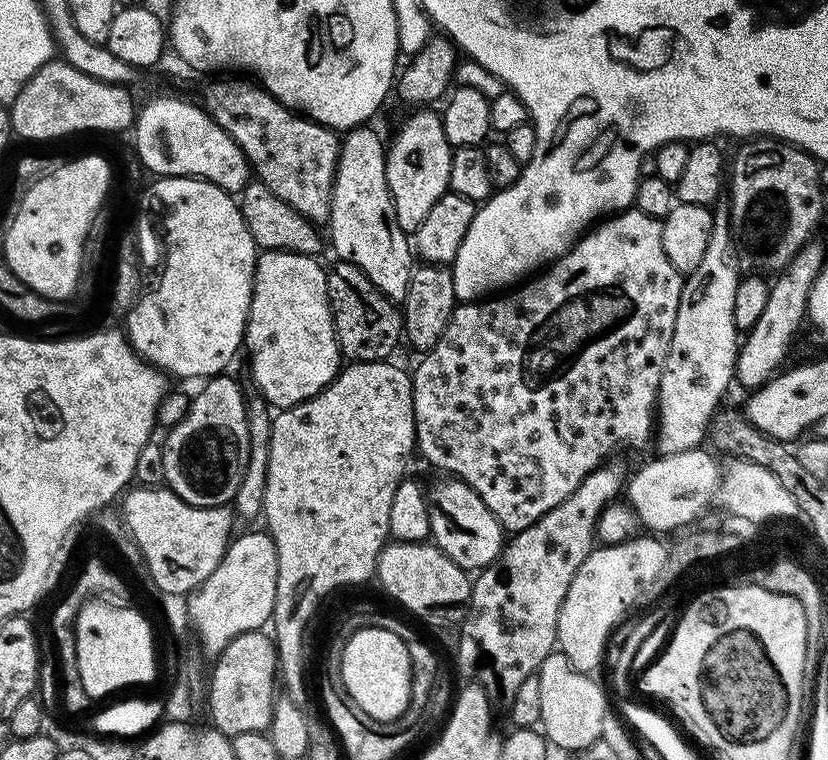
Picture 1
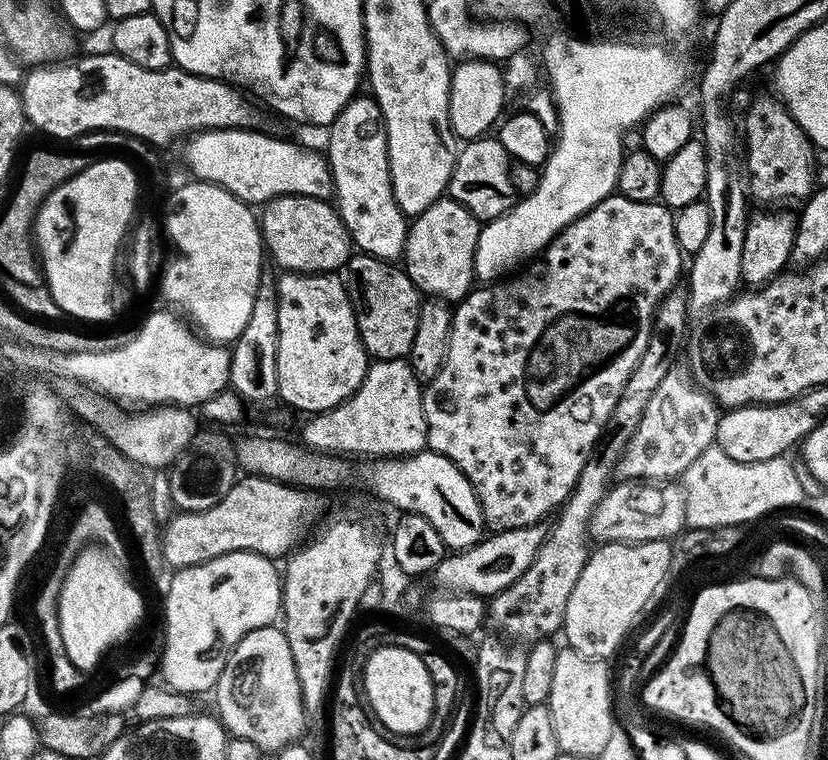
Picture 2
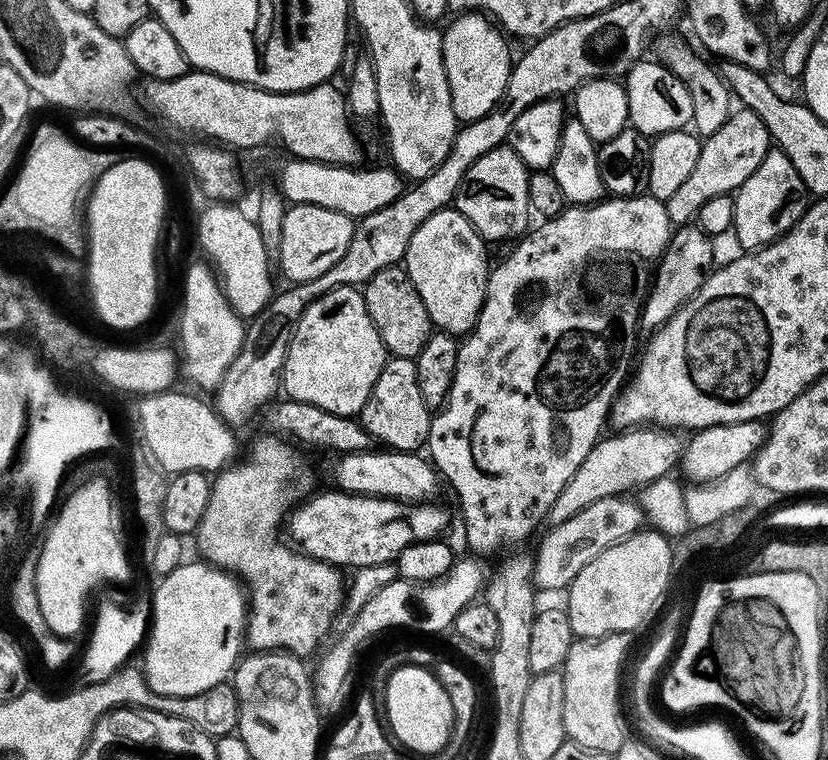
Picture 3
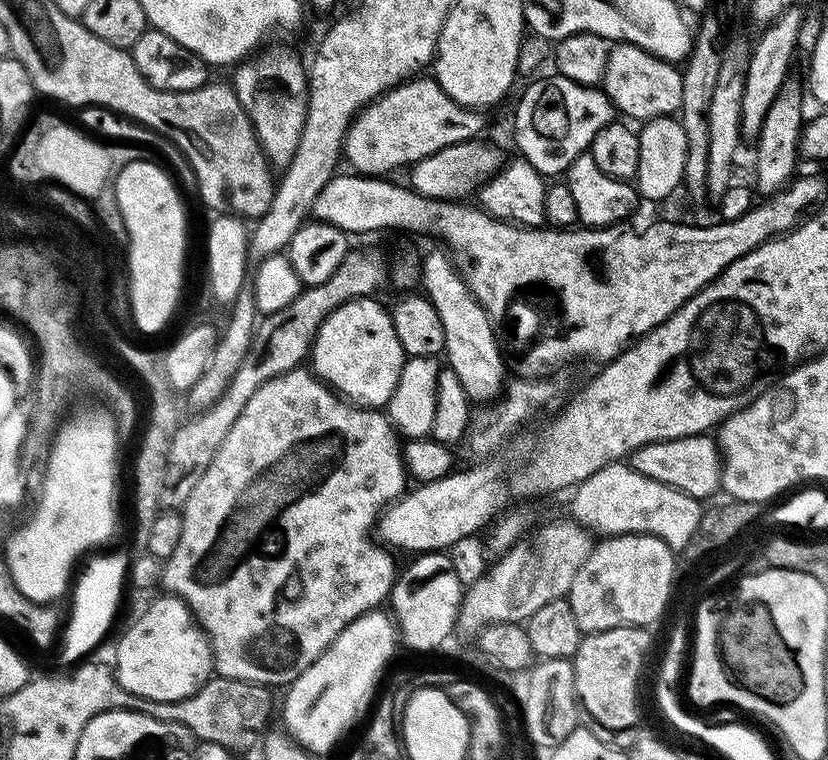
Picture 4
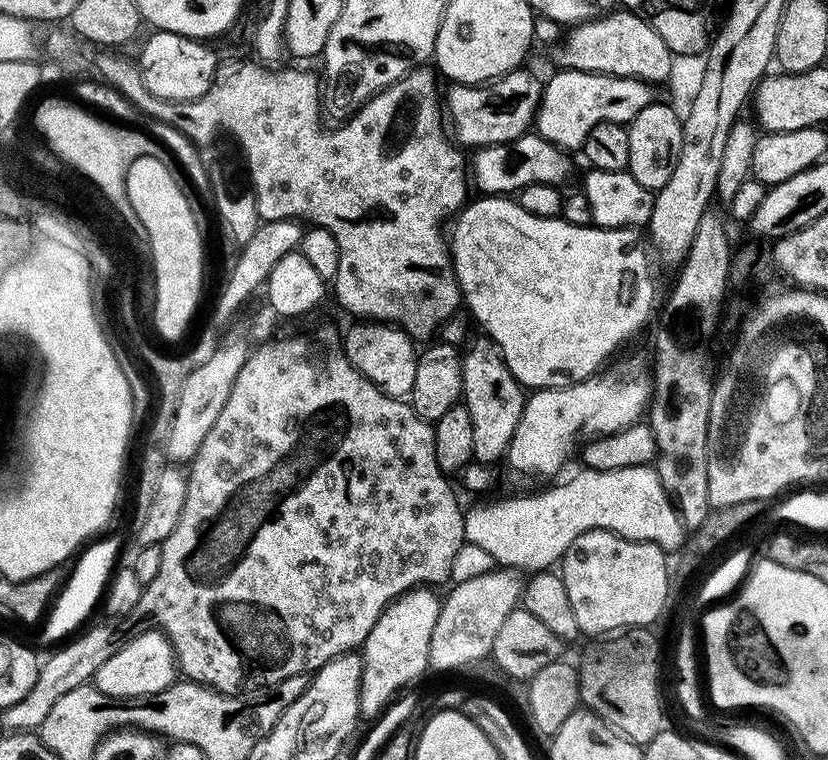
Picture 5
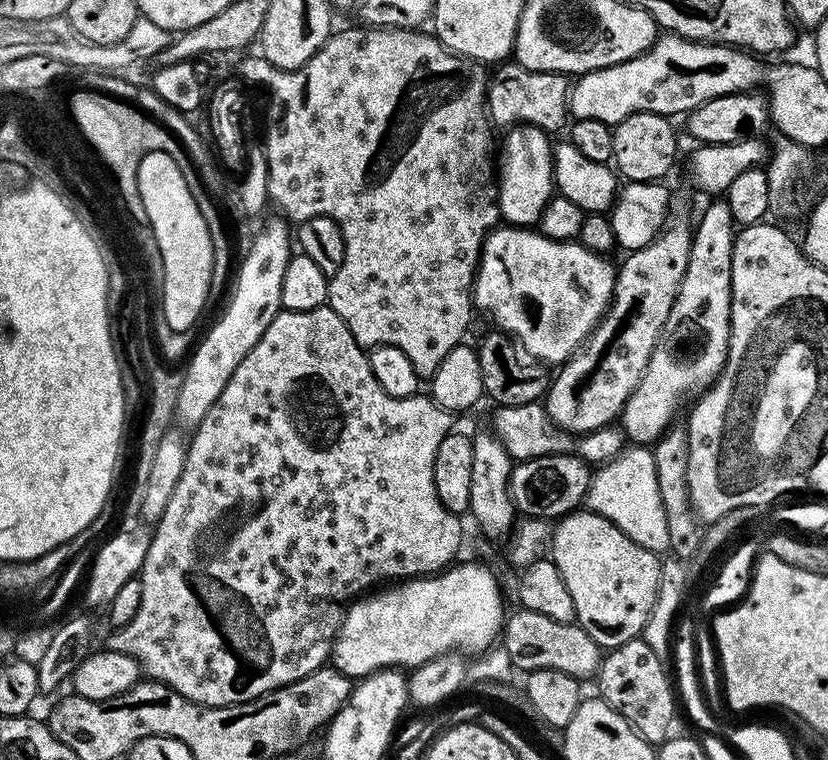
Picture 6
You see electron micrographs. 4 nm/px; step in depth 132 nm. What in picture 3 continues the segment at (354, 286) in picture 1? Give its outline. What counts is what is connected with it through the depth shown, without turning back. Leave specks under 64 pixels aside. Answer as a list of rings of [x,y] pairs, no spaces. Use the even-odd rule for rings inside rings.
[[[393,266],[386,270],[378,270],[374,278],[363,285],[366,310],[370,310],[370,318],[389,349],[399,350],[404,354],[415,354],[426,346],[432,337],[433,327],[430,314],[426,314],[426,306],[422,306],[422,298],[418,298],[418,290],[414,290],[414,282],[410,282],[403,267]]]

